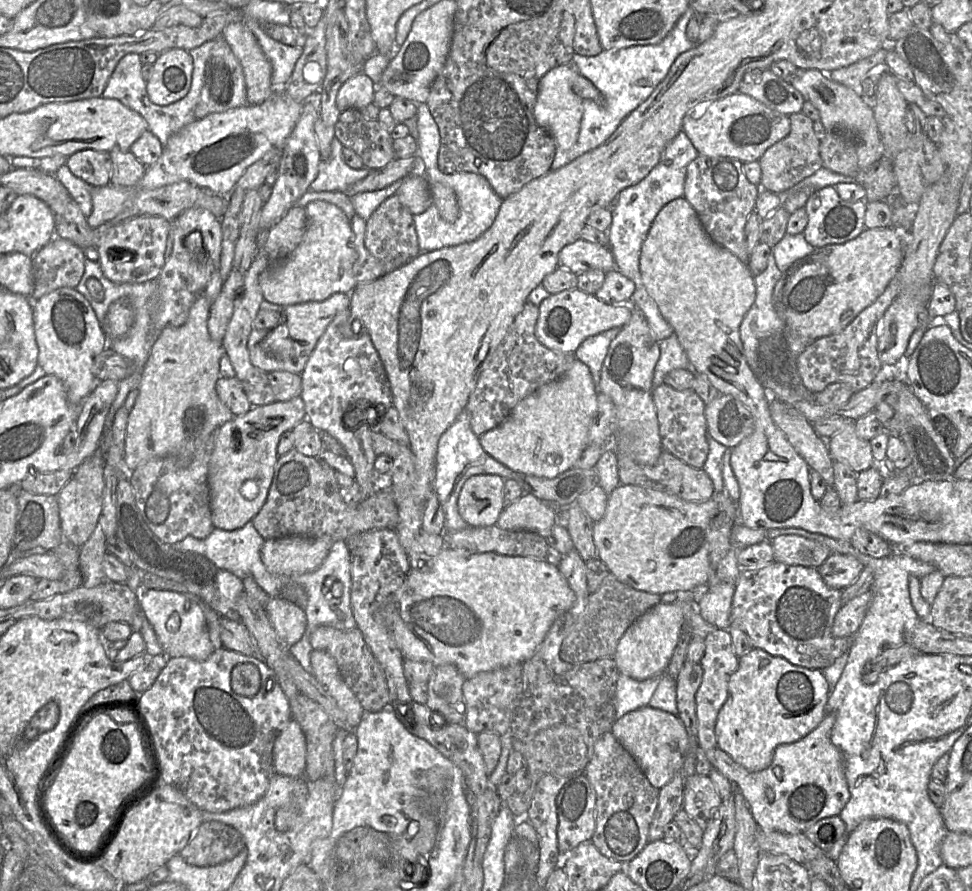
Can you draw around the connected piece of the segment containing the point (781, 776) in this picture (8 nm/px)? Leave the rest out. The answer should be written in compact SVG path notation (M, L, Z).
M827 712L820 724L802 739L777 746L769 767L750 772L718 747L701 751L712 768L727 777L743 794L760 829L800 834L817 821L837 816L850 799L843 753L831 742L835 716Z

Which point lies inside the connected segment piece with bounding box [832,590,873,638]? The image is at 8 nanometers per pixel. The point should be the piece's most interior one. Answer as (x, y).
(848, 619)

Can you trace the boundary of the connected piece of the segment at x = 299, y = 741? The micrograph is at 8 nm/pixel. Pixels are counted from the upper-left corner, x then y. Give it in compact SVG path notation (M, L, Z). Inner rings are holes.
M290 719L276 736L272 757L276 774L293 778L304 777L306 739L300 725L294 719Z

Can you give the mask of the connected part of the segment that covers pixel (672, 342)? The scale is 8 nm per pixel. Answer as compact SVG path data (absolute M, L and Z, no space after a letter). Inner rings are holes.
M675 334L661 340L659 348L660 356L654 369L652 392L664 383L665 375L671 370L690 368L686 353Z

